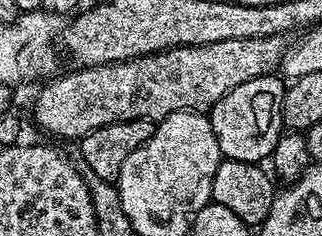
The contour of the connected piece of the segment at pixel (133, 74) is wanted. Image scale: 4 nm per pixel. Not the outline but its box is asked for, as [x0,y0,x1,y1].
[32,36,288,141]

